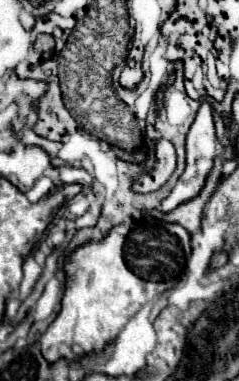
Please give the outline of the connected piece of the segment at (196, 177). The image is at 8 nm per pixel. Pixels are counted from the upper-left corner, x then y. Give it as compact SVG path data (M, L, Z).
M203 102L199 112L197 112L195 122L191 124L189 136L187 136L187 166L185 166L185 172L177 180L173 192L163 200L163 204L161 204L163 214L167 214L167 212L175 210L177 206L181 206L181 204L185 204L185 202L199 196L199 192L205 186L205 180L207 180L207 176L209 176L209 172L213 168L215 150L217 150L217 140L215 140L215 126L213 126L213 110L211 110L209 102Z

